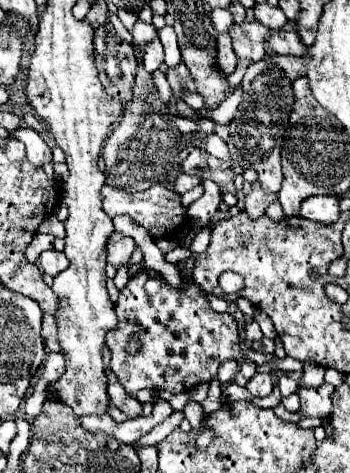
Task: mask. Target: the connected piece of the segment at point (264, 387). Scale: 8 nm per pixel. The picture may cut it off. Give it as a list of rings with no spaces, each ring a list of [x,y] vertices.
[[[257,373],[253,379],[249,379],[247,383],[247,391],[253,395],[253,397],[267,397],[273,389],[273,383],[271,383],[271,377],[269,373]]]

